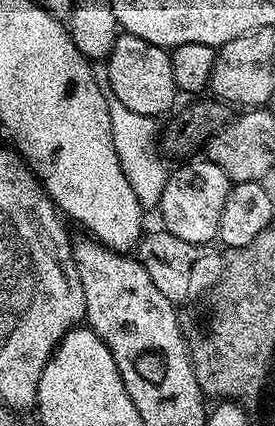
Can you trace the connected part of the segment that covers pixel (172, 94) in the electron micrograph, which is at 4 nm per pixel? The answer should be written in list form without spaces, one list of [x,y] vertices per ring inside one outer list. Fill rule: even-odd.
[[[117,34],[114,49],[106,60],[106,87],[111,98],[126,105],[126,108],[133,110],[135,114],[160,117],[163,111],[168,111],[175,105],[178,98],[174,69],[170,69],[171,60],[171,54],[163,47],[150,45],[150,41],[142,41],[142,37],[137,35]]]

